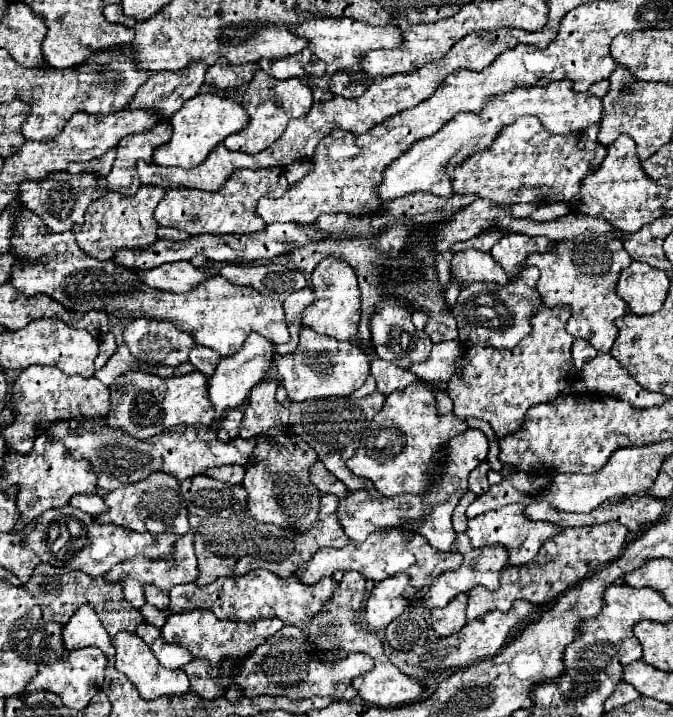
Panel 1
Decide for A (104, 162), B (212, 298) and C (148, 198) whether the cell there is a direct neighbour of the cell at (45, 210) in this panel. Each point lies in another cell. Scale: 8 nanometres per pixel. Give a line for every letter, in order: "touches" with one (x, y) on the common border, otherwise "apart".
A: touches (90, 171)
B: touches (36, 214)
C: touches (86, 209)

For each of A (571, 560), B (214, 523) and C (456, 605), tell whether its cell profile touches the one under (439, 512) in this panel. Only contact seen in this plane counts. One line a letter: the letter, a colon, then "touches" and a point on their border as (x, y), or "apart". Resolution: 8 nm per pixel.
A: apart
B: touches (339, 522)
C: apart

